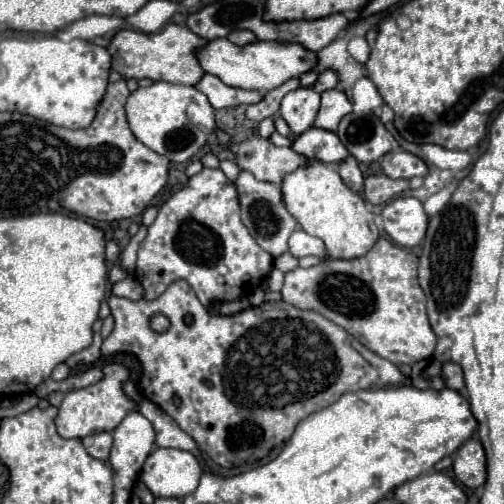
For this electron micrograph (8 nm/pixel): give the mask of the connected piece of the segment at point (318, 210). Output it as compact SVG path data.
M308 159L304 167L284 175L282 201L308 235L316 235L324 241L326 253L334 259L356 259L380 237L374 225L374 215L366 207L362 195L350 191L338 171L322 161Z

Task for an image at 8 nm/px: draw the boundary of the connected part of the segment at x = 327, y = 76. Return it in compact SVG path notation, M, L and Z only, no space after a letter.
M332 69L322 71L322 73L318 75L318 81L314 83L314 91L316 91L316 93L324 93L324 91L328 91L328 89L334 89L336 83L338 83L338 77L336 77L336 73L334 73Z

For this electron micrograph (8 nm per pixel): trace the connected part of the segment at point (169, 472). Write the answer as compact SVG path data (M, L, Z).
M158 447L148 455L140 479L154 497L182 499L198 487L200 475L200 463L192 453Z

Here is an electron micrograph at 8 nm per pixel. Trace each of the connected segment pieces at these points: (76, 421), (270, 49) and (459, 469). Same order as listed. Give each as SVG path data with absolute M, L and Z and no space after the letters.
M108 363L108 365L104 365L104 377L98 383L84 387L84 389L68 391L64 395L62 405L58 407L58 417L56 417L58 435L64 439L74 439L74 437L82 439L92 433L114 431L130 411L138 409L138 405L122 389L122 383L128 379L128 375L130 375L130 371L124 365Z
M214 39L198 51L200 65L206 73L216 75L230 87L270 91L280 87L284 81L300 77L312 71L318 63L318 53L308 51L300 43L276 43L276 41L254 41L248 45L234 45L228 39Z
M468 439L454 457L454 475L466 487L480 487L486 481L486 455L478 439Z

